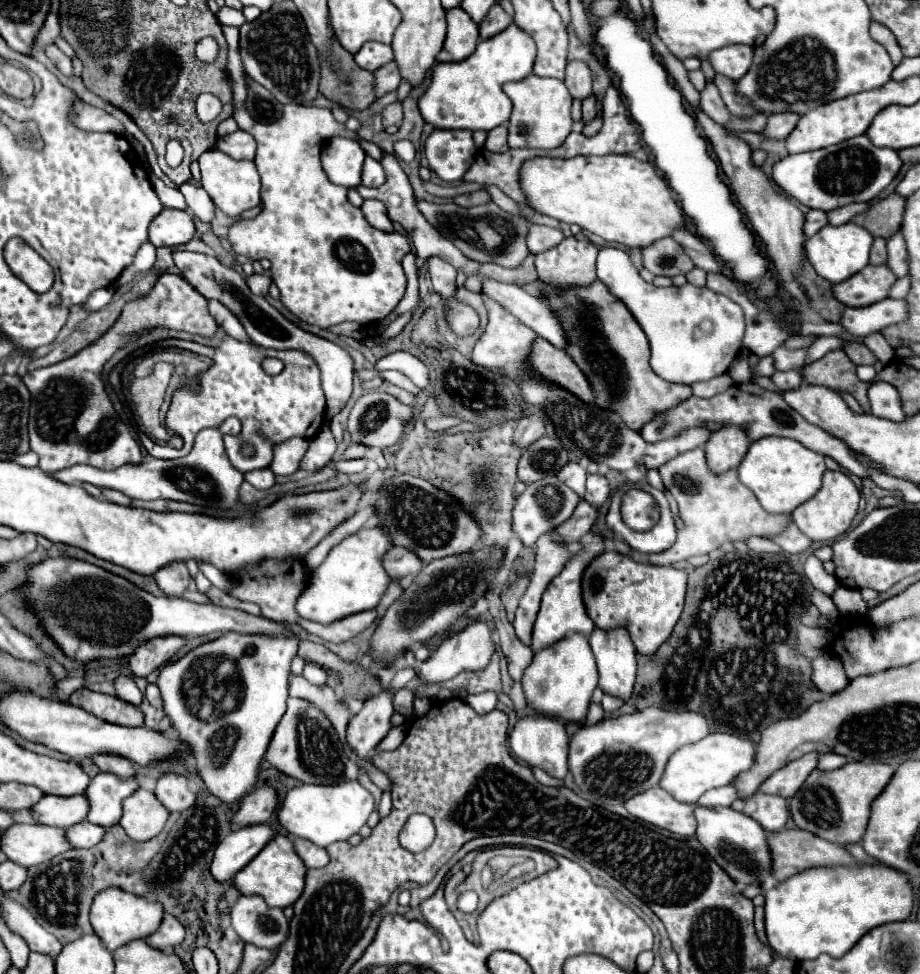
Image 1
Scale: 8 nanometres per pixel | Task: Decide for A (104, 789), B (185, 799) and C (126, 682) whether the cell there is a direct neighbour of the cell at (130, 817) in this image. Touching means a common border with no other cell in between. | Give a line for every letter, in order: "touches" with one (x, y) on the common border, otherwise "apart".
A: touches (122, 803)
B: touches (160, 801)
C: apart

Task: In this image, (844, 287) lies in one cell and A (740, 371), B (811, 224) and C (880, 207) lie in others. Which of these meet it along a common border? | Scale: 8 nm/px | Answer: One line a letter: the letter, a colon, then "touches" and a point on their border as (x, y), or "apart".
A: apart
B: apart
C: apart

